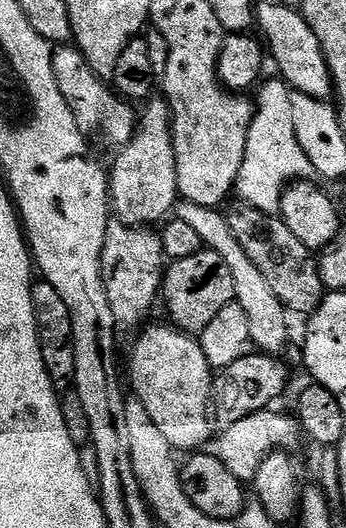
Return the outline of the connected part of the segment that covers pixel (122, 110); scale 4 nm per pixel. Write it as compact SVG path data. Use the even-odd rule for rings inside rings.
M59 45L52 52L53 73L57 80L57 87L73 113L77 127L83 135L99 135L102 141L117 149L130 143L138 130L138 112L118 92L111 90L108 84L96 74L92 66L85 61L85 57L78 48L71 45Z

